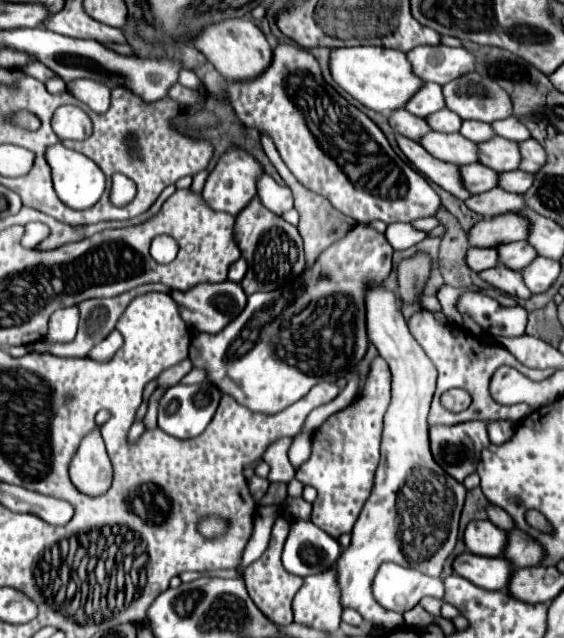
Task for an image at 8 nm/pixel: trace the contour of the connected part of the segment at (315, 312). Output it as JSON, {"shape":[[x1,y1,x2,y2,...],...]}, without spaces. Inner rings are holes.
{"shape":[[357,225,341,241,327,247,313,265,305,267,299,281,281,291,253,293,243,313,233,319,221,333,197,333,191,341,189,359,195,367,207,369,209,379,227,395,235,397,251,411,275,413,301,399,313,385,321,381,337,381,355,369,369,347,365,327,365,295,371,287,379,287,393,271,393,247,383,233,367,225]]}

